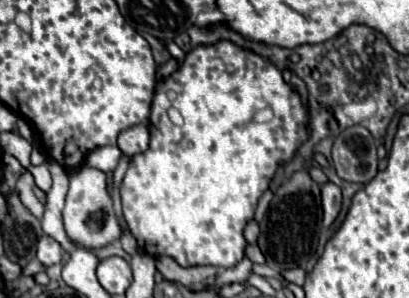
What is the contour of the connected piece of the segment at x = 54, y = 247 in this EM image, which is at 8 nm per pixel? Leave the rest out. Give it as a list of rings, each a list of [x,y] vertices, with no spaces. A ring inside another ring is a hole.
[[[43,236],[41,240],[39,240],[39,246],[37,246],[37,260],[47,268],[47,266],[53,266],[53,264],[59,264],[61,262],[61,254],[63,254],[63,250],[61,250],[61,246],[53,240],[53,238],[49,238],[49,236]]]

